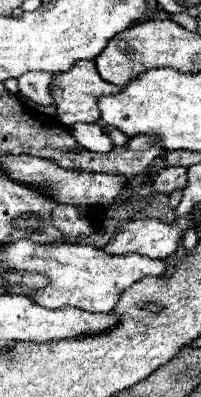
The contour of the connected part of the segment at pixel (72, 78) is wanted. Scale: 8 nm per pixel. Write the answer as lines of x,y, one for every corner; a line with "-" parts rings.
77,60
71,70
61,72
59,76
53,78
49,92
55,100
59,122
65,126
73,126
77,122
97,122
99,120
97,98
107,96
107,94
115,94
115,92
119,92
119,88
101,80
101,76
99,76
99,72
91,60

